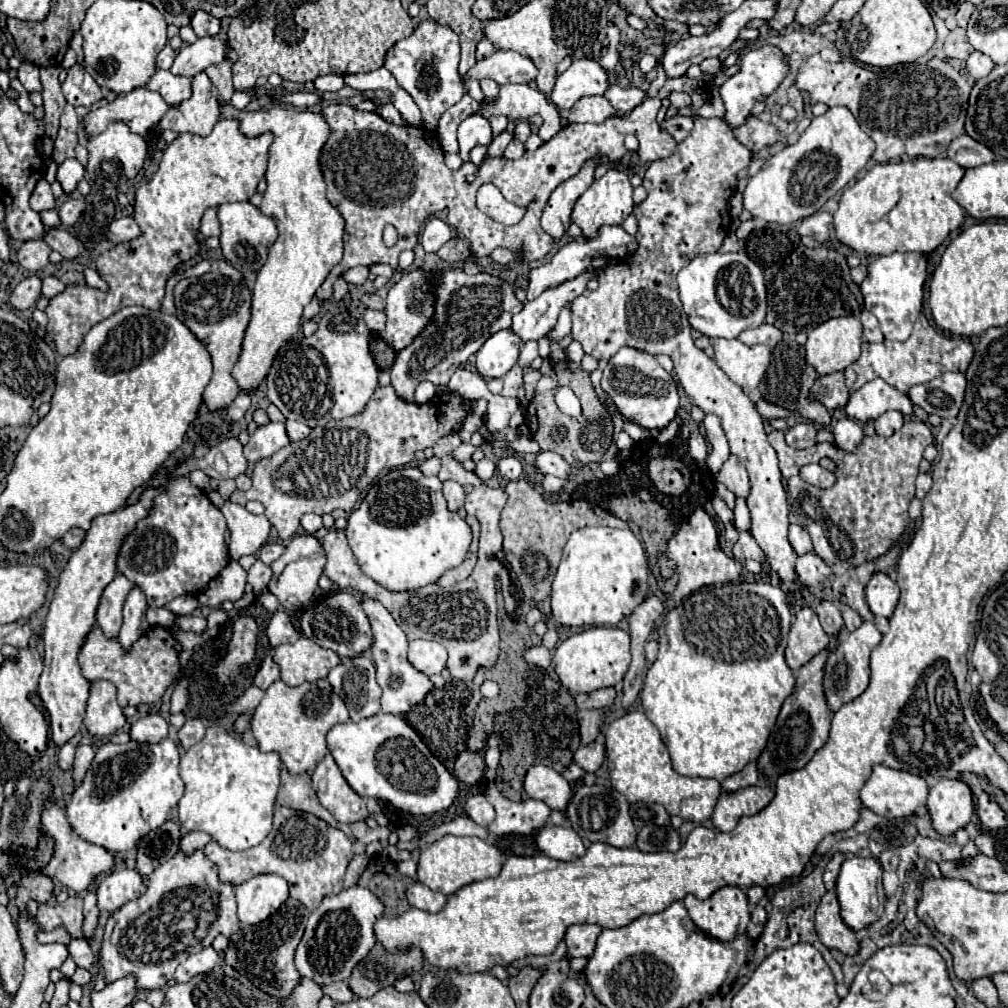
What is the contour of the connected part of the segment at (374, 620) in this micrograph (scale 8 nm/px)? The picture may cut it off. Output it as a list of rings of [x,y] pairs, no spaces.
[[[361,597],[361,599],[363,599],[363,611],[367,613],[367,617],[371,621],[371,629],[373,629],[371,653],[373,653],[373,661],[375,661],[375,667],[377,667],[377,683],[383,689],[381,711],[403,715],[413,705],[417,705],[425,699],[425,695],[433,689],[433,683],[425,673],[421,673],[419,669],[415,669],[409,663],[409,659],[407,659],[409,641],[407,641],[405,633],[401,631],[401,627],[391,617],[391,613],[383,605],[379,605],[379,601],[373,601],[373,599],[367,599],[367,597]]]

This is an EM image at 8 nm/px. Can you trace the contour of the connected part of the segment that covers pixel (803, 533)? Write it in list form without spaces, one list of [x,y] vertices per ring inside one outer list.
[[[789,525],[789,541],[797,555],[805,555],[805,553],[813,551],[811,537],[809,537],[807,529],[803,529],[801,525]]]

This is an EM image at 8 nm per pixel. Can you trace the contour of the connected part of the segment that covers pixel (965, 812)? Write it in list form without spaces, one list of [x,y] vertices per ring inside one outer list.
[[[959,779],[939,781],[929,791],[927,807],[933,829],[943,837],[949,837],[957,829],[965,827],[975,811],[971,789]]]

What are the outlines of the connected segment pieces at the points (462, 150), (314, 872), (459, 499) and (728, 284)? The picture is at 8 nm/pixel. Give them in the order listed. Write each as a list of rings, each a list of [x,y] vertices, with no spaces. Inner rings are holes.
[[[471,115],[459,125],[459,155],[463,161],[469,159],[469,151],[477,145],[491,143],[491,127],[483,115]]]
[[[289,807],[275,809],[273,829],[261,845],[233,853],[211,841],[203,851],[219,867],[219,879],[225,883],[239,885],[257,873],[275,873],[285,877],[291,897],[303,901],[309,911],[315,911],[325,895],[335,895],[343,889],[345,869],[355,855],[353,843],[343,831],[331,827],[315,815],[307,815]]]
[[[445,481],[443,483],[443,495],[447,499],[447,507],[451,511],[459,511],[465,501],[465,491],[457,481]]]
[[[711,253],[695,257],[677,275],[683,311],[691,327],[705,337],[737,339],[739,333],[763,325],[767,311],[767,291],[763,271],[745,253]]]

